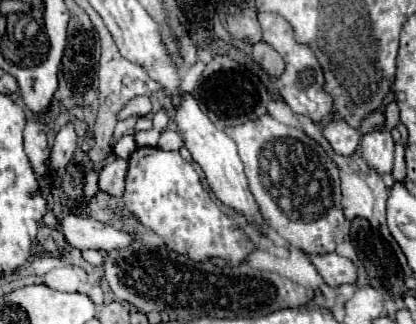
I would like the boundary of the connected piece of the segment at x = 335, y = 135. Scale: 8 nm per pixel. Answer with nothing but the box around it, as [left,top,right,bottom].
[323,119,359,155]

